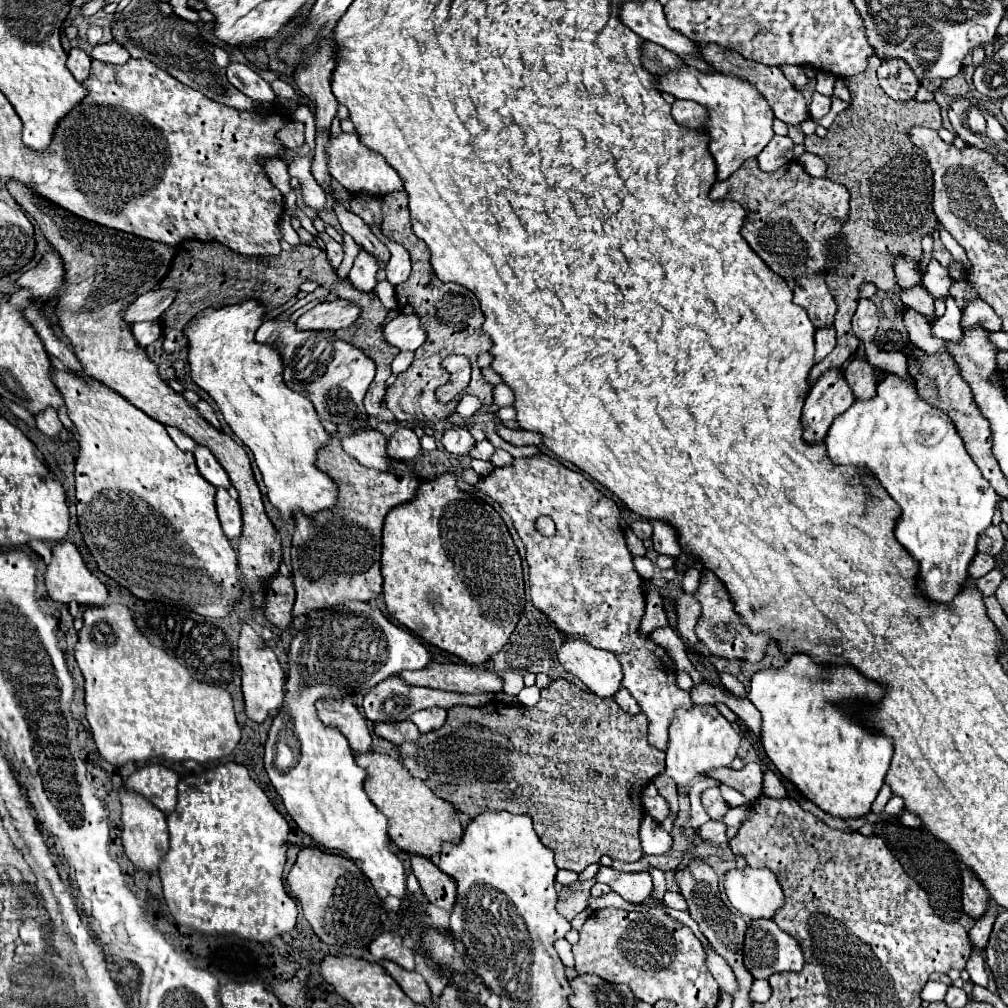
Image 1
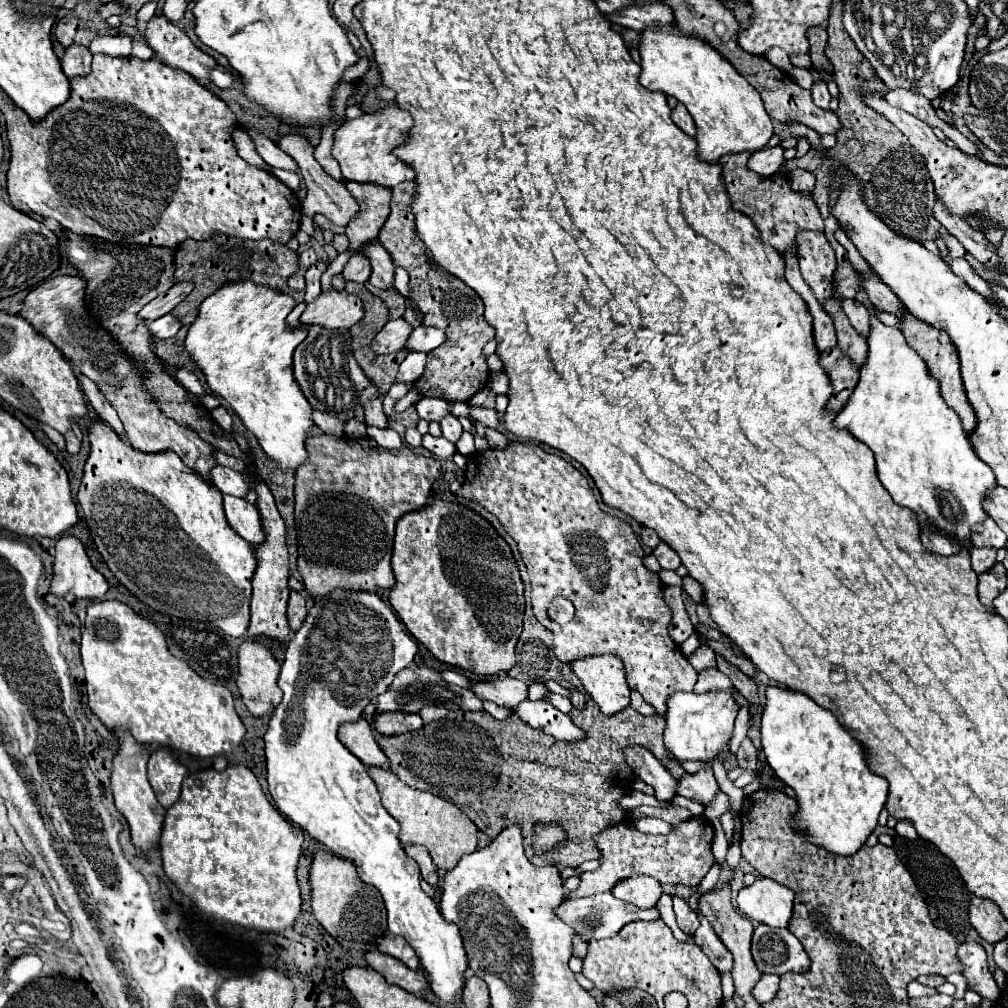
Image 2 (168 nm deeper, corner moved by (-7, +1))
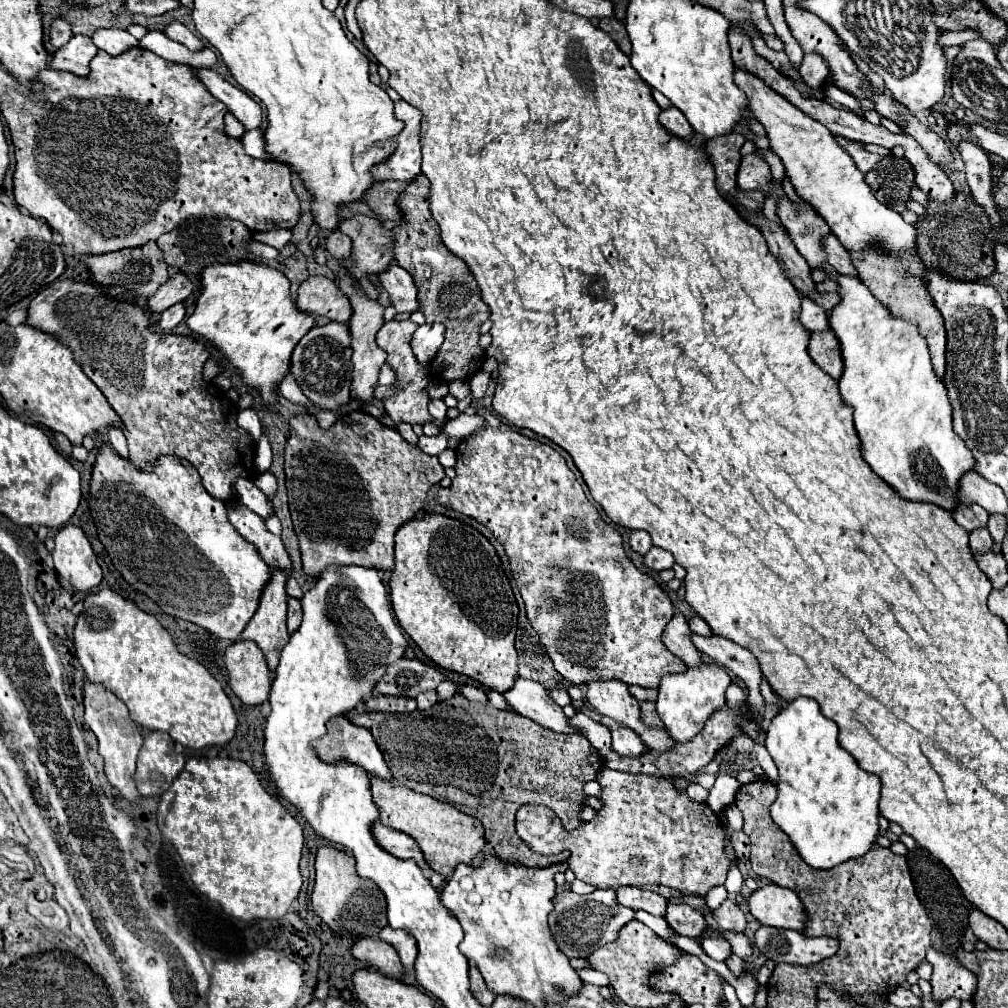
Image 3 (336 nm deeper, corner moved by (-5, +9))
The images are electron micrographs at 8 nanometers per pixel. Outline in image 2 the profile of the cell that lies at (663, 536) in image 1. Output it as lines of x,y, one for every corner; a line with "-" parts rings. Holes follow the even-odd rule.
659,543
655,549
653,549
653,555
657,557
661,569
671,569
675,571
679,565
681,565
681,559
675,555
673,549
669,549
669,545
665,543

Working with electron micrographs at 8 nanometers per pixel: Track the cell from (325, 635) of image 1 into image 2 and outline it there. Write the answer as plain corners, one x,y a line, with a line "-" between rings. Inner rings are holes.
333,589
325,597
315,599
315,605
303,621
301,629
287,645
285,663
281,665
277,679
277,685
283,691
283,701
275,707
267,733
263,735
267,755
267,783
277,809
291,823
305,829
313,839
331,849
331,853
355,863
361,881
379,889
389,915
389,931
393,935
405,937
407,943
417,951
421,969
429,977
431,991
441,1001
459,1003
459,993
465,985
463,973
469,967
459,929
457,925
447,923
437,903
423,893
419,885
419,867
411,857
407,857
397,837
399,823
381,805
377,787
367,775
367,767
337,739
337,727
341,723
357,721
369,701
385,693
395,673
409,667
415,655
417,643
405,631
393,609
375,591

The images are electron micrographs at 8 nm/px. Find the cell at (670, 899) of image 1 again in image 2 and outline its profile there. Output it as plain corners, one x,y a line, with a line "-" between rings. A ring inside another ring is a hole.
673,897
673,911
675,911
675,919
677,919
677,925
683,933
687,935
693,935
699,927
699,919
697,919
697,913
693,913
687,905
685,899
681,897

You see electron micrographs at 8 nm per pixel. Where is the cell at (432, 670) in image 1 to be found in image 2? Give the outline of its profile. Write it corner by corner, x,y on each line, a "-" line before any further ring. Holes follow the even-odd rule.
513,677
493,679
493,681
473,681
473,691
481,699
489,699
497,703
499,707
505,707
509,711
515,711
519,701
527,699
527,685

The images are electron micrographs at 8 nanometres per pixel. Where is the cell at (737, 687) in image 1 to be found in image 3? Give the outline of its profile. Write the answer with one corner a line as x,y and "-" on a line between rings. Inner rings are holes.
691,617
689,619
689,627
691,627
691,631
693,633
699,633
699,635
705,635
705,637
709,637
709,635
713,635
713,631
711,631
711,627
701,619
701,617

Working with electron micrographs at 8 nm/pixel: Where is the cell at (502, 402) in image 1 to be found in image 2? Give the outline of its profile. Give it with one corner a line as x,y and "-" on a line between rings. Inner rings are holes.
499,371
499,373
493,373
493,375
491,375
489,389
491,389
493,393
497,393
497,395
499,395
499,393
503,393
503,395
505,395
505,393
507,393
507,387
509,387
509,385
507,385
507,375
505,375
503,371

